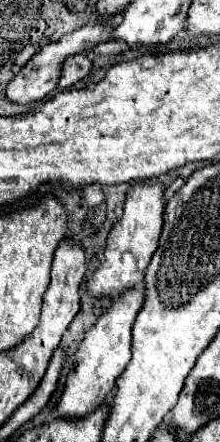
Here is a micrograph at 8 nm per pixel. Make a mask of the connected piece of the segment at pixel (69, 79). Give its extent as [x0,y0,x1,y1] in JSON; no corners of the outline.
[59,54,91,88]

